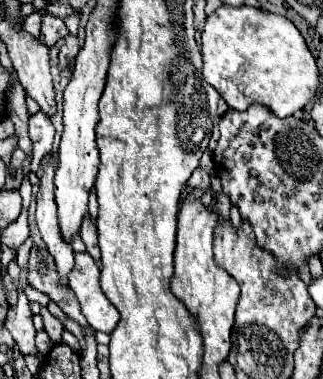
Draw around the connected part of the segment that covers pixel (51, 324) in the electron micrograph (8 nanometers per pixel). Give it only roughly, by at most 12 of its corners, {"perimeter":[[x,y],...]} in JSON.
{"perimeter":[[45,306],[41,318],[53,344],[61,342],[61,322]]}

